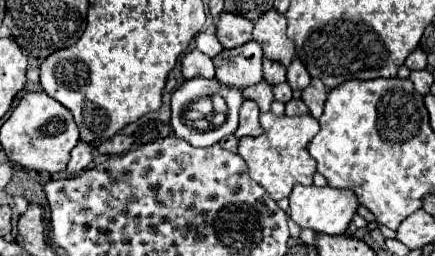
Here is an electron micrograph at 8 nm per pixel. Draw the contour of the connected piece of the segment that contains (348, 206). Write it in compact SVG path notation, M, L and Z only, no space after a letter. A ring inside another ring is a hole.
M296 185L290 193L290 219L302 227L302 229L312 229L316 233L326 233L326 235L342 235L356 213L358 201L352 191L348 189L332 189L332 187L304 187Z

